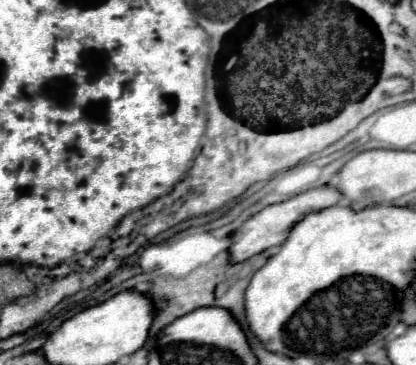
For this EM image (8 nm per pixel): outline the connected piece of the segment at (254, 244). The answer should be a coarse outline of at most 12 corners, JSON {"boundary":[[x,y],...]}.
{"boundary":[[318,187],[264,207],[230,233],[232,261],[282,245],[342,195]]}

